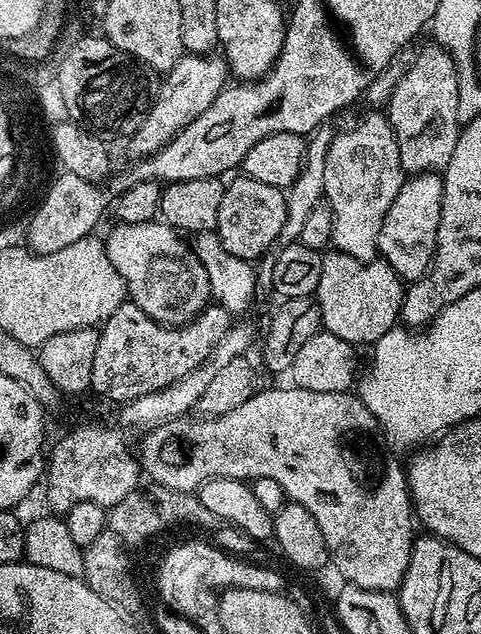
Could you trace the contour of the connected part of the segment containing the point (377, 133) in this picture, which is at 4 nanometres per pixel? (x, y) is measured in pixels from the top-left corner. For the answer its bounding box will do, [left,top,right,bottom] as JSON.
[323,111,405,263]

